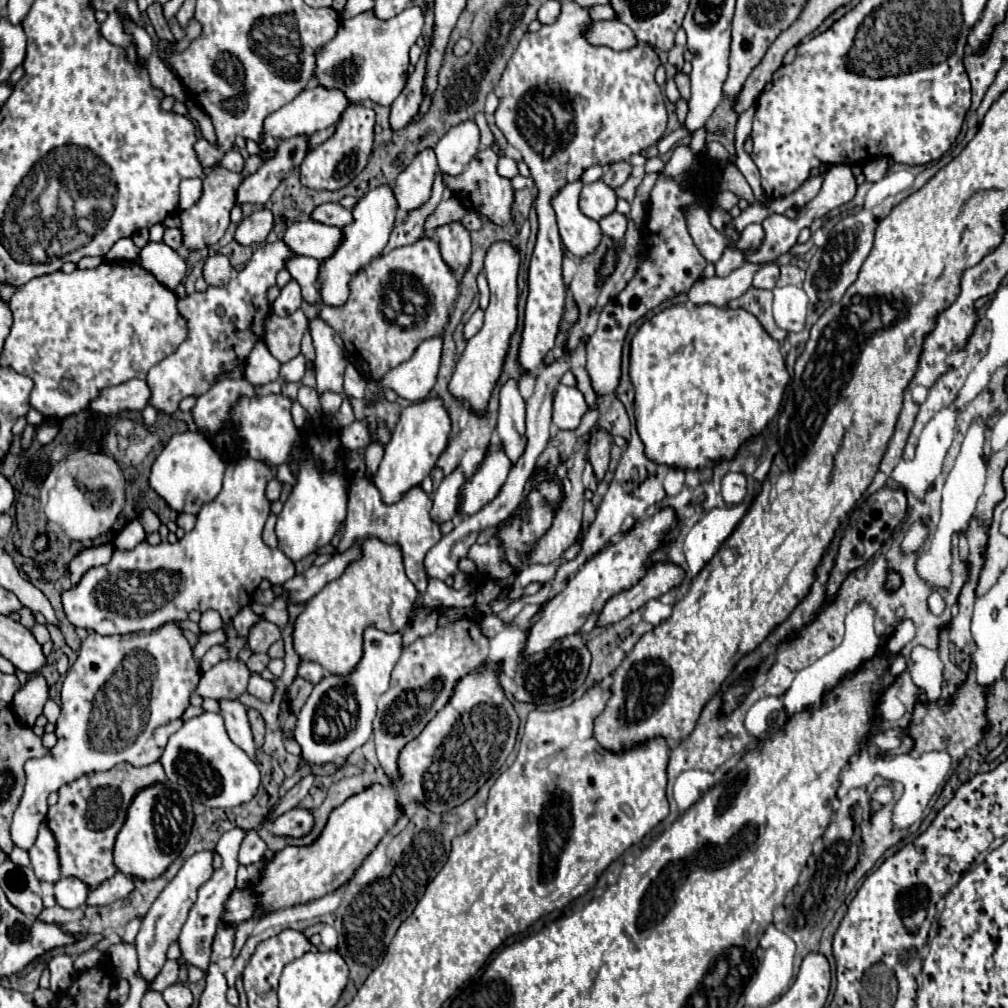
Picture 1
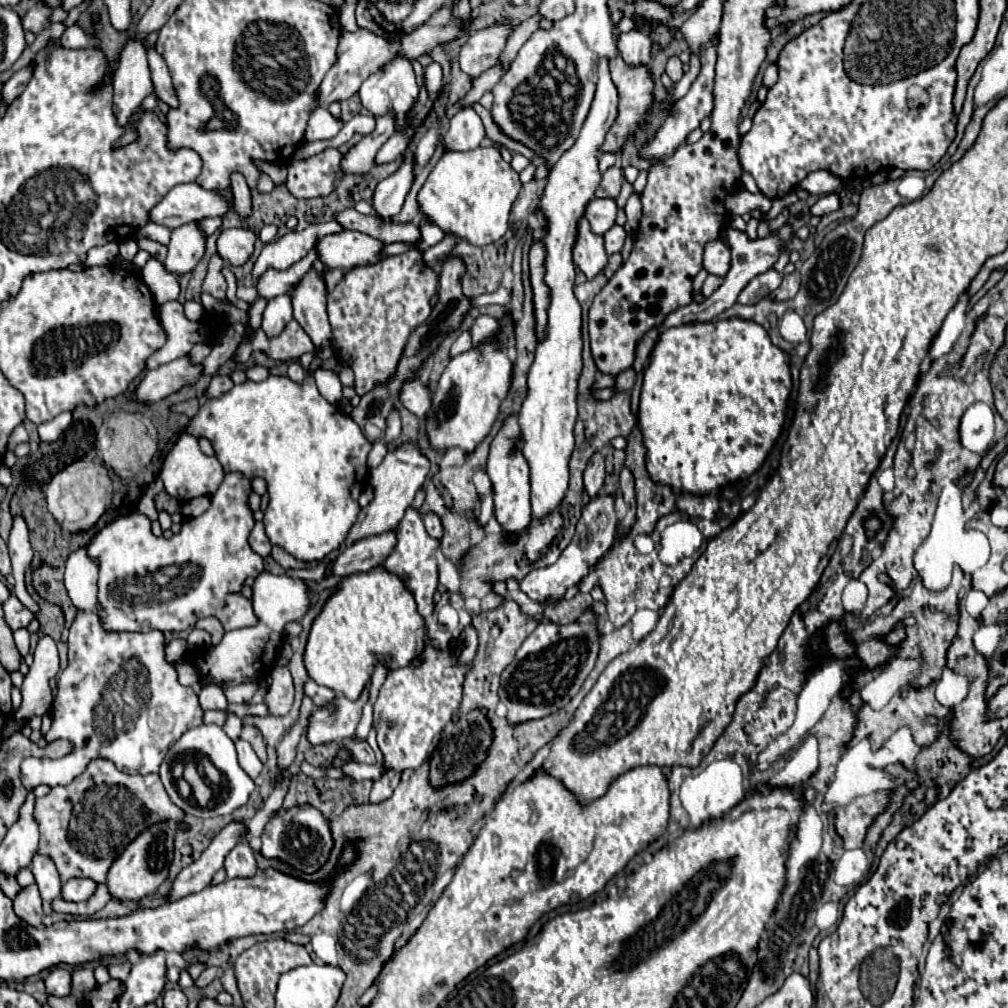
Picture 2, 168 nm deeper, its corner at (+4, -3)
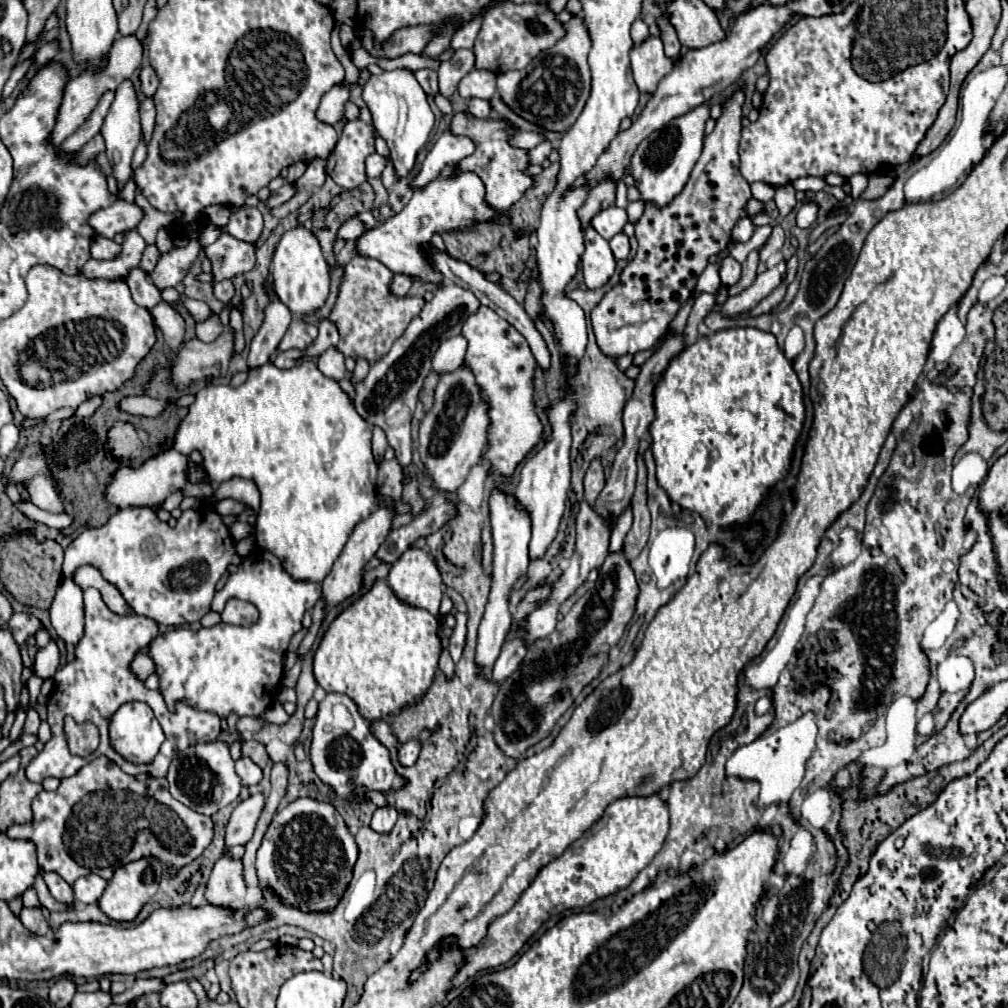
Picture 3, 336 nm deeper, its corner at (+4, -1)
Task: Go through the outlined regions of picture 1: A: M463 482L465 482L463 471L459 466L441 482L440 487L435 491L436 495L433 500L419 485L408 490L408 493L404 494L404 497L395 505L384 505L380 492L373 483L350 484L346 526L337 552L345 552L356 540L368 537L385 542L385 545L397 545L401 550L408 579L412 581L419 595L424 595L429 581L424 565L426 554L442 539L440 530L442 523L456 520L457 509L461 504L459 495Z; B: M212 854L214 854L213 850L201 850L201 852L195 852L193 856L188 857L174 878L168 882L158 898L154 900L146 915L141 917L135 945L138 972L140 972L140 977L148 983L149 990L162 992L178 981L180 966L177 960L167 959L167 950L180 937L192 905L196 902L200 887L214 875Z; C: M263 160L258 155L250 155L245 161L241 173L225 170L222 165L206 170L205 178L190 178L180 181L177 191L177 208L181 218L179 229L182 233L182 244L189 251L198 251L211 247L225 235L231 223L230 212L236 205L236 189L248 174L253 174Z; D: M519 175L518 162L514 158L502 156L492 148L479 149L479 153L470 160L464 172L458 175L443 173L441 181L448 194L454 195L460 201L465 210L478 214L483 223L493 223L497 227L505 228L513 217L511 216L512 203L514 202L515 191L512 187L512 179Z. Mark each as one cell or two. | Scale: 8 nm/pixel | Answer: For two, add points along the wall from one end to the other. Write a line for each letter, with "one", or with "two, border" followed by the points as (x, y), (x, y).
A: two, border (433, 500), (429, 513), (440, 525)
B: two, border (166, 958), (159, 974), (148, 984)
C: two, border (203, 178), (201, 196), (187, 209), (178, 212)
D: two, border (499, 158), (496, 169), (502, 176), (511, 179)

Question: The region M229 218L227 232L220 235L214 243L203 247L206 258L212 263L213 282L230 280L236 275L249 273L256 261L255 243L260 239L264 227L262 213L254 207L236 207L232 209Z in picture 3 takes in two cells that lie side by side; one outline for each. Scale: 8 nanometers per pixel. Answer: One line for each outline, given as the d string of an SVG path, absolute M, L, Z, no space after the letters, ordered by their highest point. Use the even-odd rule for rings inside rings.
M236 207L232 209L227 223L227 232L232 237L255 244L262 235L264 223L262 213L252 207Z
M228 232L203 248L206 258L212 263L213 282L230 280L254 268L257 257L255 244L239 241Z

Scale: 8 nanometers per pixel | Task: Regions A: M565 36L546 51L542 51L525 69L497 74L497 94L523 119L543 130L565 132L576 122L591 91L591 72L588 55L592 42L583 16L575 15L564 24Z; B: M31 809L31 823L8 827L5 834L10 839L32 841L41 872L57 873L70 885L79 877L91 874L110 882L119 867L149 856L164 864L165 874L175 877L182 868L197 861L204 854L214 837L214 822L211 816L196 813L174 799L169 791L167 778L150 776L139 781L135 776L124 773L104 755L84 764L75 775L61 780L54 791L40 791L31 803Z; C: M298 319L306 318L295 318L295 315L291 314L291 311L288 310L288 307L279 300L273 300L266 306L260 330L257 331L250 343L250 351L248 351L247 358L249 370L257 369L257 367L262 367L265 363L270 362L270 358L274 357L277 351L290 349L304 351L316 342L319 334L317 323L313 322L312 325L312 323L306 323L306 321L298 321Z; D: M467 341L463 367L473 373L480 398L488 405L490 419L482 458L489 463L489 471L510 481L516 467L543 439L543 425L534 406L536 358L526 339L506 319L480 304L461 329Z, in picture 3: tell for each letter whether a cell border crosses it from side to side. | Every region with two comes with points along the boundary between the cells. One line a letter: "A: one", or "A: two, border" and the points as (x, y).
A: one
B: one
C: two, border (295, 318), (287, 326), (283, 337), (279, 341), (278, 350)
D: one

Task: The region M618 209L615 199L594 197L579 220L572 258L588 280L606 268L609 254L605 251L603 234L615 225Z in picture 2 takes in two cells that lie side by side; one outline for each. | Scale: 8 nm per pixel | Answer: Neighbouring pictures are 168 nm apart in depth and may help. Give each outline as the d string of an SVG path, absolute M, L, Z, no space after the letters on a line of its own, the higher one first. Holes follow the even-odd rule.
M594 197L588 201L584 216L589 221L593 233L603 236L608 229L615 225L618 209L615 199Z
M582 216L577 225L576 238L572 246L575 266L590 280L606 268L608 257L603 236L593 233L589 221Z

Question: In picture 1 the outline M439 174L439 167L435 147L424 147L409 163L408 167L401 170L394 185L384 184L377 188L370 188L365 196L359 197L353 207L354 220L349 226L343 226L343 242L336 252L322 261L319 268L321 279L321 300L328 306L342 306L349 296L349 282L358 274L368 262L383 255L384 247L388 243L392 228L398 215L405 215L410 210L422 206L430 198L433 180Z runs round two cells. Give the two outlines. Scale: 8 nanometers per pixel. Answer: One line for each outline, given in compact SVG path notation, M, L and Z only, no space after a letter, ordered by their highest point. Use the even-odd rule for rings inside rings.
M424 147L396 177L393 189L399 207L398 215L415 210L430 198L437 174L439 167L435 147Z
M384 184L377 188L370 188L365 196L358 199L356 206L353 207L352 224L342 227L343 242L331 258L320 264L321 289L319 293L321 300L328 306L342 306L346 302L349 296L349 282L368 262L383 255L384 247L397 221L399 207L393 185Z

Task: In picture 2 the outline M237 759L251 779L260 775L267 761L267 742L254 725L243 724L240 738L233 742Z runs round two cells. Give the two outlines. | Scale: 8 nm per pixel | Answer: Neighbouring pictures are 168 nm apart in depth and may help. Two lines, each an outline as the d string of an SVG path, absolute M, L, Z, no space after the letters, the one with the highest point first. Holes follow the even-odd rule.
M243 724L240 738L244 739L244 741L248 741L249 745L252 745L252 748L256 752L256 756L260 758L262 764L266 763L268 744L265 742L264 736L260 734L256 726Z
M238 738L233 743L237 759L242 766L242 769L248 773L251 779L256 779L262 771L263 764L262 761L260 761L260 758L256 756L256 752L252 748L252 745L249 745L248 741L244 741L242 738Z

